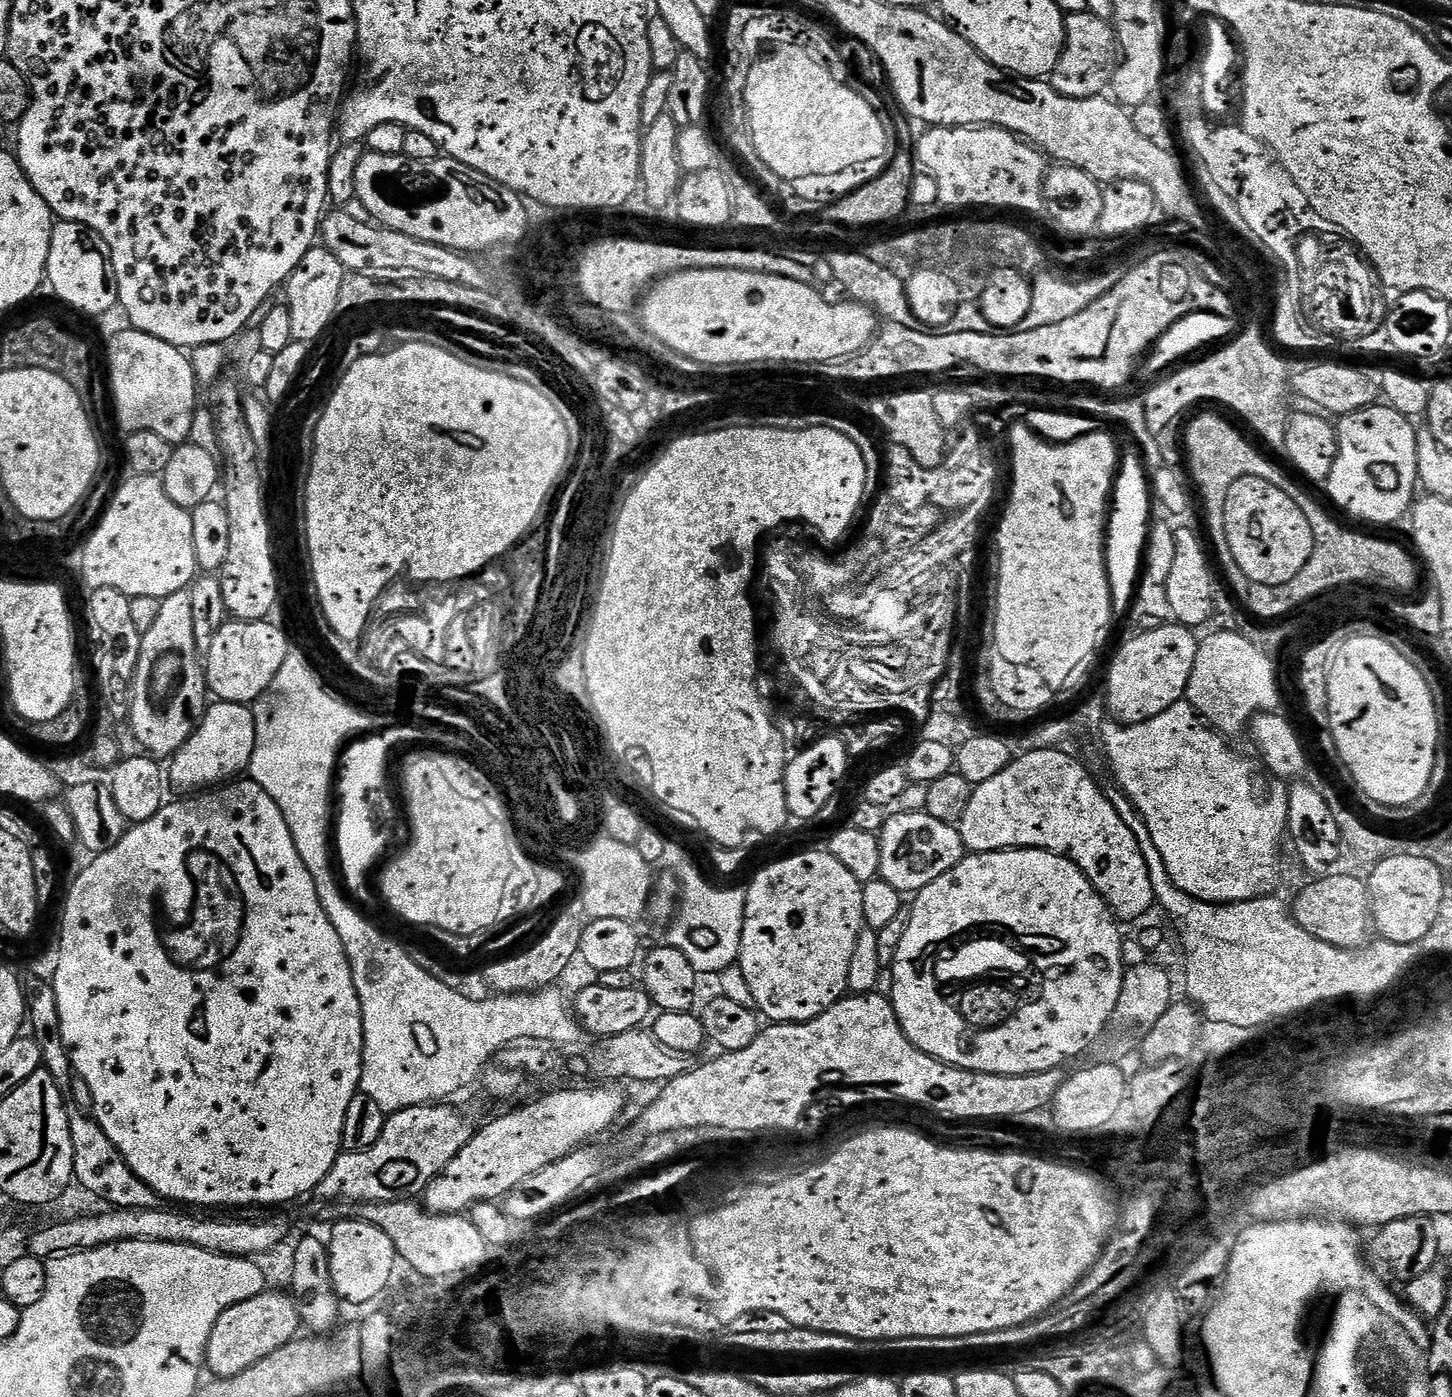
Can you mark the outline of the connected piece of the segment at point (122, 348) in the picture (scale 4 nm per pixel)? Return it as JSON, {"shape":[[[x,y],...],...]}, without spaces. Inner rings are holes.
{"shape":[[[130,326],[118,331],[108,344],[108,360],[112,390],[116,402],[118,422],[125,433],[150,430],[159,434],[174,446],[187,443],[190,439],[194,412],[198,407],[196,390],[198,383],[191,359],[181,350],[170,346],[160,338],[138,331]]]}

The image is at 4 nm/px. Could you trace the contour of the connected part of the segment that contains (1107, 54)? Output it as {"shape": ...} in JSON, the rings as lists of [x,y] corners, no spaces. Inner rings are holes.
{"shape":[[[1089,11],[1067,14],[1064,18],[1064,49],[1050,73],[1051,86],[1066,98],[1094,98],[1105,95],[1111,89],[1121,55],[1115,27],[1109,21],[1098,18]]]}

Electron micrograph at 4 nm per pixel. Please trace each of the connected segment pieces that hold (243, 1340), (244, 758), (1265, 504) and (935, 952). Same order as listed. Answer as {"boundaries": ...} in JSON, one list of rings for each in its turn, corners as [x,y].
{"boundaries":[[[[266,1290],[254,1298],[246,1298],[246,1302],[238,1302],[238,1306],[230,1306],[230,1310],[218,1318],[208,1339],[207,1371],[212,1371],[216,1378],[242,1374],[248,1367],[290,1343],[297,1335],[296,1326],[296,1305],[280,1292]]],[[[209,703],[191,738],[171,757],[170,784],[176,788],[208,790],[223,785],[249,767],[256,745],[256,713],[247,704]]],[[[1238,478],[1226,494],[1224,537],[1230,542],[1230,554],[1238,562],[1244,580],[1253,580],[1262,586],[1282,586],[1302,571],[1310,562],[1314,550],[1314,534],[1306,514],[1298,510],[1298,502],[1278,486],[1262,478]]],[[[1007,848],[1005,852],[973,852],[965,855],[942,878],[934,878],[930,886],[915,893],[910,907],[910,927],[898,946],[891,969],[894,974],[894,990],[891,1002],[896,1011],[898,1022],[918,1050],[930,1054],[943,1064],[953,1064],[956,1068],[965,1068],[971,1072],[986,1074],[1034,1074],[1042,1070],[1064,1068],[1067,1060],[1080,1056],[1088,1047],[1095,1045],[1105,1035],[1109,1027],[1115,1006],[1122,991],[1126,967],[1123,962],[1123,939],[1118,923],[1108,904],[1096,893],[1094,886],[1078,870],[1074,862],[1065,856],[1047,852],[1041,848]]]]}

